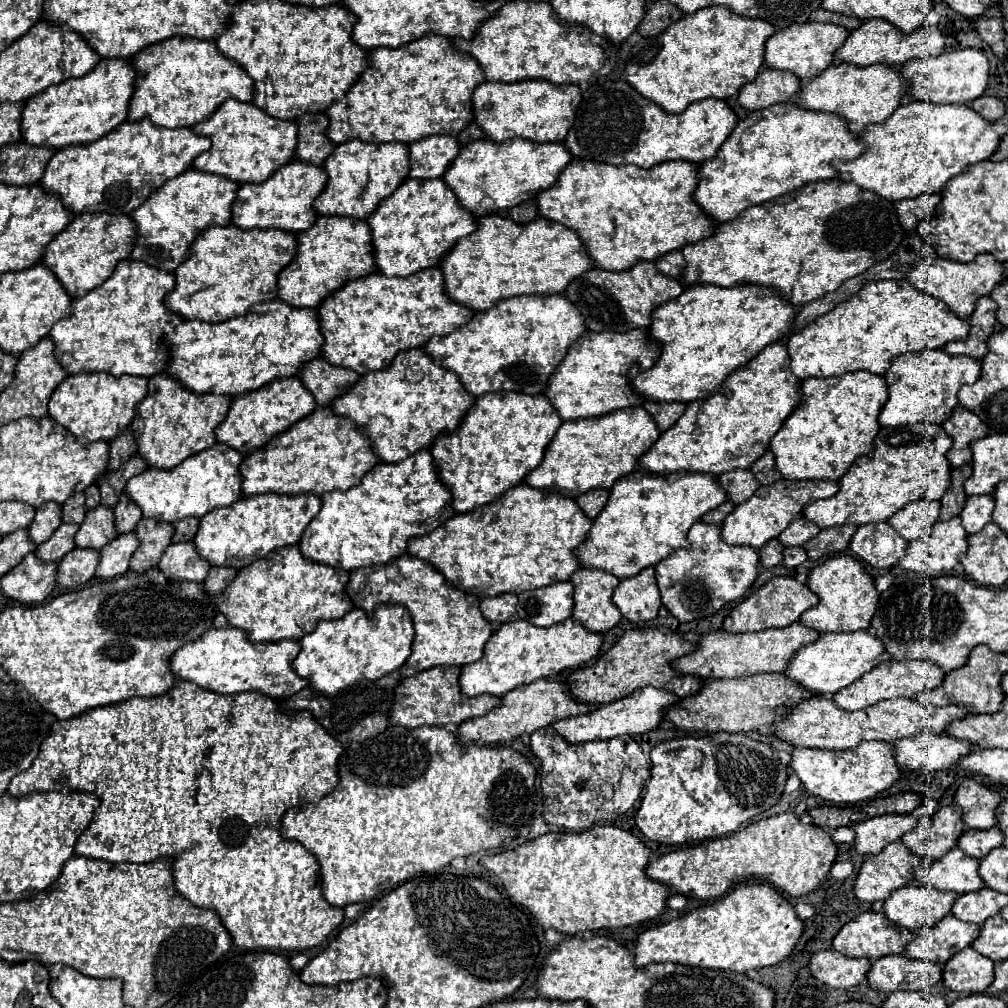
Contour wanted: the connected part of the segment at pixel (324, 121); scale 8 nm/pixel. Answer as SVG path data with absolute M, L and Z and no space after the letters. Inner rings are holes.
M322 112L304 114L296 118L296 124L298 124L298 144L294 156L302 162L320 166L322 160L334 148L334 144L324 134L328 126L328 118Z

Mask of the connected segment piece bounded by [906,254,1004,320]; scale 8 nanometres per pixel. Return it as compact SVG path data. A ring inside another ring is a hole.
M978 254L972 262L952 262L946 258L922 258L918 262L912 264L912 268L906 274L906 280L922 290L928 292L930 296L938 298L940 302L944 302L958 318L966 320L972 314L974 302L980 296L990 294L990 290L1000 284L1004 280L1004 268L1000 262L996 262L992 256L988 254Z

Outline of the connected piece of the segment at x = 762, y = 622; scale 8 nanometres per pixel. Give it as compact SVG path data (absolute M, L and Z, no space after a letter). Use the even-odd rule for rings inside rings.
M778 576L768 580L764 586L754 590L750 596L746 596L740 604L736 604L730 614L724 618L722 628L726 632L758 632L764 628L784 628L800 618L800 614L812 606L818 604L818 596L810 592L804 584L796 582L788 576Z

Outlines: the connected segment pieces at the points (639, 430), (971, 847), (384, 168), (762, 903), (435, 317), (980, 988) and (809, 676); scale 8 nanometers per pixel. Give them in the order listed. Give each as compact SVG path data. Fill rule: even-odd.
M640 404L596 418L566 420L548 444L542 462L526 476L524 482L544 492L560 492L566 498L576 498L592 488L610 490L618 478L636 468L638 458L648 452L658 436L660 430L656 422Z
M992 828L992 830L970 830L970 832L964 832L958 838L958 842L956 842L956 846L964 854L968 854L972 858L978 858L978 860L982 856L986 856L992 848L1000 846L1000 844L1002 844L1002 836L1000 836L1000 830L996 830L996 828Z
M346 140L334 148L334 152L322 164L328 174L328 182L312 208L318 214L366 218L376 206L398 188L408 176L408 148L406 144L366 144L362 140Z
M738 884L724 898L704 904L668 924L648 928L636 938L636 966L674 962L684 966L746 972L782 962L804 930L792 904L770 884Z
M428 268L404 278L386 278L380 272L372 272L364 278L348 280L340 290L332 292L316 312L324 336L320 356L332 366L358 374L386 368L396 352L422 346L432 336L444 336L466 324L474 314L444 294L444 280L438 268Z
M964 948L954 954L942 968L942 982L946 988L974 994L984 992L994 980L994 962L976 952L974 948Z
M866 630L848 632L848 634L822 632L816 642L806 644L794 652L794 656L788 660L788 668L784 670L784 676L808 692L822 696L836 694L838 690L858 680L864 672L872 670L872 666L880 664L882 654L884 654L884 646L880 646L876 636L868 634Z

